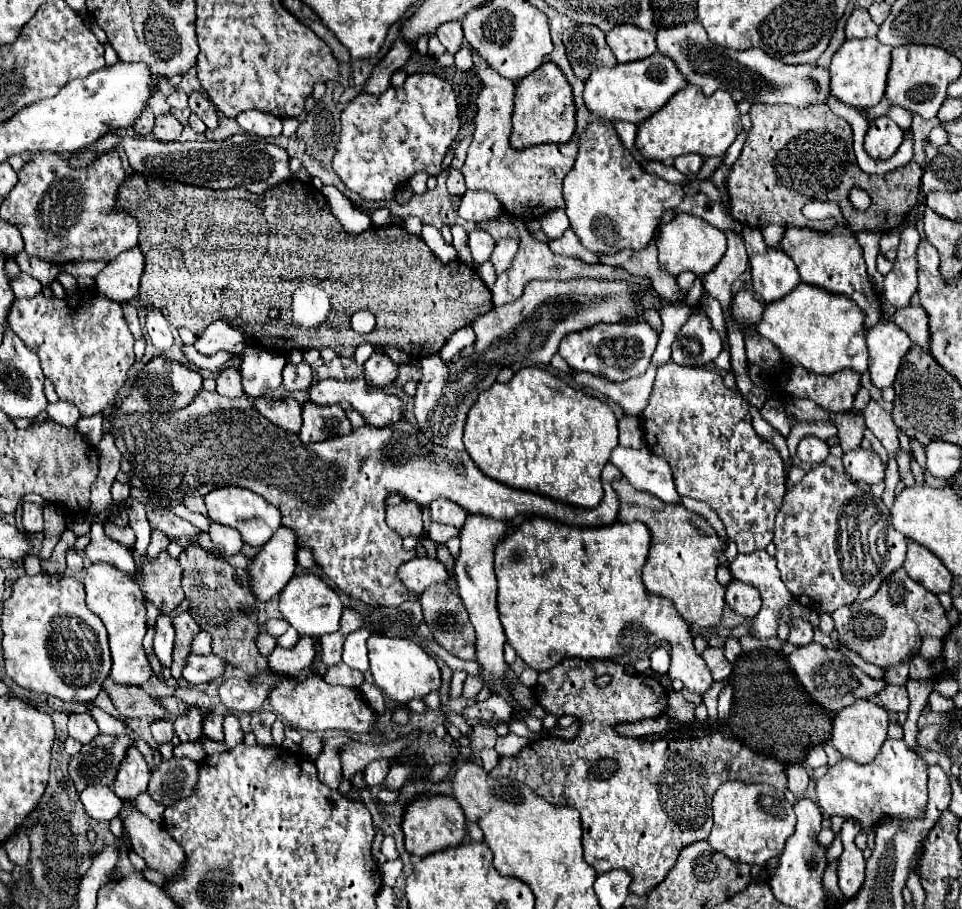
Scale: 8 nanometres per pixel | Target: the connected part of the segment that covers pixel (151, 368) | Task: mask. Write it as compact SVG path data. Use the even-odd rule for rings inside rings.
M154 356L136 376L130 394L122 400L122 412L174 412L188 406L196 394L202 390L202 376L188 366L168 360L162 356Z

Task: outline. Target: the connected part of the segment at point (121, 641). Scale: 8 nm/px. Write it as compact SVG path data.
M94 562L86 572L86 604L102 620L108 630L112 650L112 672L110 678L116 682L136 682L142 686L150 676L150 664L144 656L142 638L146 636L146 606L142 590L132 576L122 574L118 568L106 562Z

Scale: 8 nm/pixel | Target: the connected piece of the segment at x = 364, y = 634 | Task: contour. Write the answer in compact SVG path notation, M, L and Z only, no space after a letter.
M358 630L352 632L346 642L344 642L344 654L342 654L342 662L354 670L366 672L368 670L368 650L366 650L366 640L368 640L370 632L368 630Z

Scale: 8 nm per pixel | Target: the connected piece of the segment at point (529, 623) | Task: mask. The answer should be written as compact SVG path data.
M532 518L526 520L520 528L516 528L510 536L506 536L494 550L494 572L496 572L496 580L498 580L498 612L500 612L500 622L504 626L506 632L506 640L508 644L516 650L516 654L534 670L544 672L554 668L558 662L562 662L564 658L580 658L580 660L606 660L606 658L616 658L616 656L628 656L628 654L644 654L644 650L656 646L658 642L668 642L673 650L673 663L667 673L670 680L679 679L684 682L684 686L696 694L704 694L710 686L712 686L712 674L710 668L706 666L706 662L702 660L700 654L696 654L694 644L692 644L692 632L690 632L690 624L686 620L682 620L680 612L674 608L674 602L670 602L668 598L660 598L652 592L646 590L646 586L642 584L642 566L646 562L646 554L650 548L650 532L648 526L642 522L614 522L608 526L596 526L596 528L576 528L576 526L566 526L548 518Z

